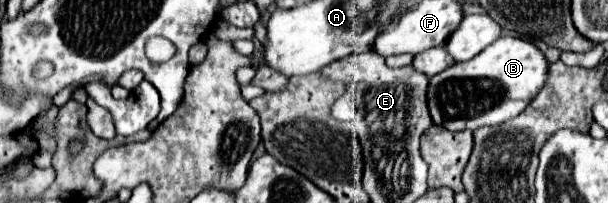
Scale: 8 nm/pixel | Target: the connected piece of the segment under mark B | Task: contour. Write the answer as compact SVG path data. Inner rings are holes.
M500 37L470 61L456 63L434 75L428 85L428 109L436 125L450 131L476 131L484 125L500 125L514 119L540 93L548 79L544 53L530 41L518 37Z

